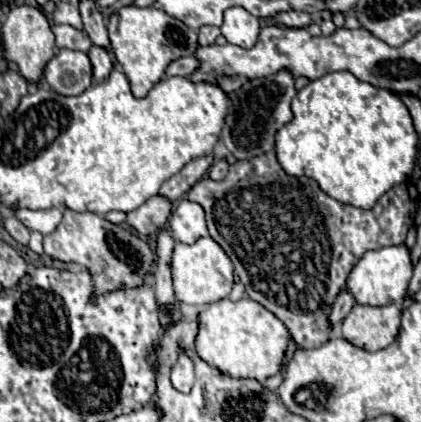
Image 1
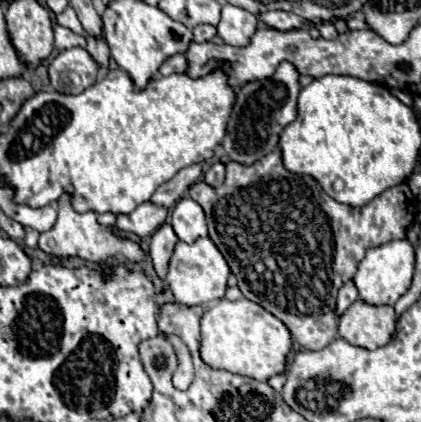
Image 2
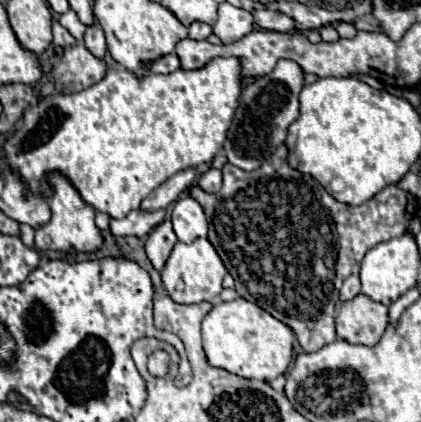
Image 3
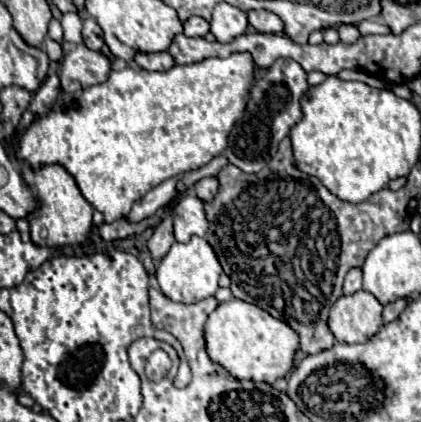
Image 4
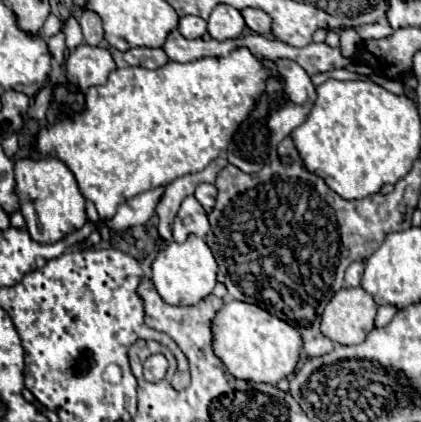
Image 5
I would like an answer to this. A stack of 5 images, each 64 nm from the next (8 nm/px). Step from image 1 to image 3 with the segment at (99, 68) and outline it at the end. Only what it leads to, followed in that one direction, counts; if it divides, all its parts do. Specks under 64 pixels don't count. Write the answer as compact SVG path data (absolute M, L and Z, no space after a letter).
M94 24L94 26L88 26L88 28L86 28L84 44L86 44L86 48L88 48L96 58L104 60L104 54L108 52L108 48L106 48L104 32L102 32L102 28L100 28L98 24Z

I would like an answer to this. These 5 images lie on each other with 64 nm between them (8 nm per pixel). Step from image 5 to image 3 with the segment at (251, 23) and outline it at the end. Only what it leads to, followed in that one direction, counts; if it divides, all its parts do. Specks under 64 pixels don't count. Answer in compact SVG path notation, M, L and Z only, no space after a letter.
M256 10L254 22L256 22L256 26L260 26L264 30L274 30L274 32L296 30L296 22L290 16L284 16L280 12L272 12L272 10Z

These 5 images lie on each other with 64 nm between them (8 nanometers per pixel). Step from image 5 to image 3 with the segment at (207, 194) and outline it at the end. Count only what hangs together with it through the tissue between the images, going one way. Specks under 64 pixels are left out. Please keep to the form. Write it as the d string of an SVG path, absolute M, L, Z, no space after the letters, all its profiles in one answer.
M210 168L198 178L198 186L204 188L206 192L218 192L220 184L222 184L222 170L218 168Z

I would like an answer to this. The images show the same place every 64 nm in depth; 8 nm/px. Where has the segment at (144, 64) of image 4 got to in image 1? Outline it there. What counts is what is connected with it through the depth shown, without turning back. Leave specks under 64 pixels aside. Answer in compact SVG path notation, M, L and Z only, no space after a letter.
M188 56L188 58L180 58L180 60L174 60L168 70L166 70L166 76L182 76L182 78L188 78L196 68L200 68L200 60L196 56Z

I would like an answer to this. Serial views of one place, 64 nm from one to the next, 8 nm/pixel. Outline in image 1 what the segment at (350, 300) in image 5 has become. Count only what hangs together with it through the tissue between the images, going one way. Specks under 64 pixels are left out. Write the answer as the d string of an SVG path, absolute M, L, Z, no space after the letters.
M356 304L342 322L344 338L368 352L388 348L400 330L402 310L396 304L372 308Z

